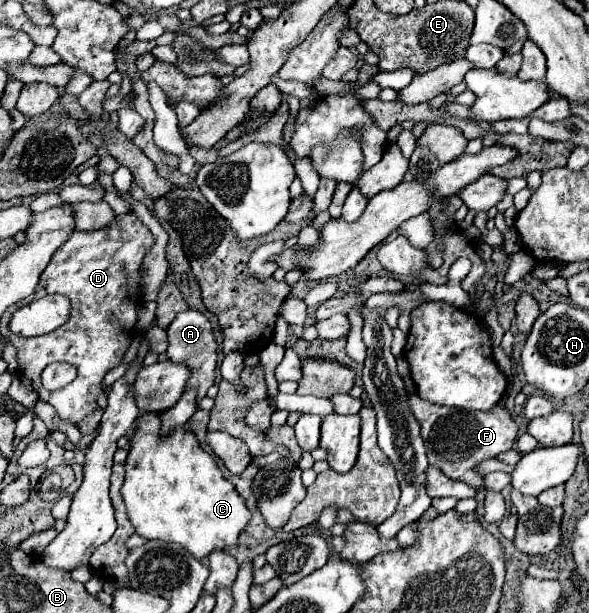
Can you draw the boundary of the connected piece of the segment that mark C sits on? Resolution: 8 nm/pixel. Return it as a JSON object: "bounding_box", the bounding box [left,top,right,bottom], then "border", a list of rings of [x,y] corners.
{"bounding_box":[121,412,251,560],"border":[[[145,412],[139,430],[131,436],[121,496],[139,536],[177,542],[199,560],[213,550],[235,546],[251,518],[245,500],[217,468],[215,458],[199,446],[187,426],[179,426],[167,436],[161,434],[159,412]]]}

